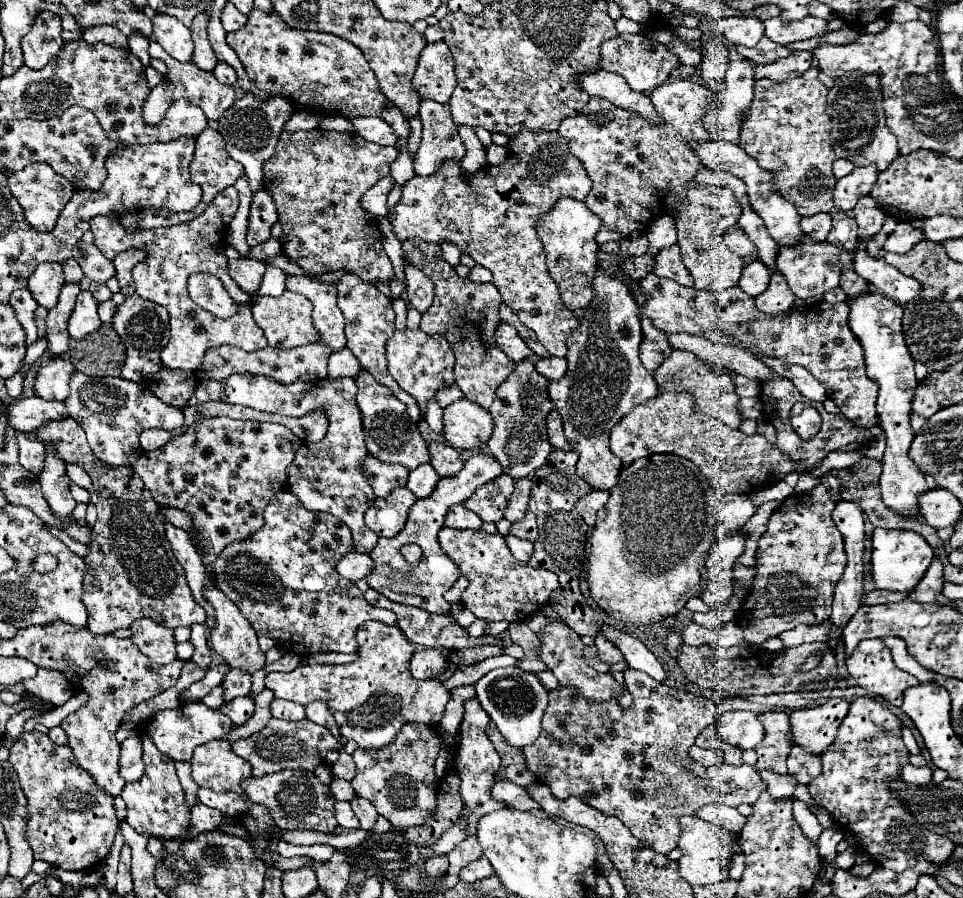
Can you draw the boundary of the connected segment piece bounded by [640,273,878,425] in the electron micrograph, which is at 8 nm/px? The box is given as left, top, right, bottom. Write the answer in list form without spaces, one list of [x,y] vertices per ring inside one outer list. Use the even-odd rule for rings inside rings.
[[[648,273],[648,277],[642,279],[642,289],[648,293],[648,303],[640,307],[642,317],[650,317],[652,323],[666,333],[690,333],[690,335],[706,335],[708,331],[724,331],[730,339],[734,339],[734,347],[740,349],[756,349],[760,355],[776,357],[792,365],[800,365],[808,369],[826,389],[826,395],[840,407],[844,417],[850,417],[856,425],[874,425],[876,421],[876,409],[874,401],[878,397],[878,383],[874,383],[864,369],[864,349],[858,341],[858,337],[852,333],[848,323],[850,307],[846,303],[820,303],[808,309],[808,313],[802,313],[798,309],[790,309],[786,313],[778,315],[766,315],[760,313],[754,305],[754,299],[744,293],[740,287],[730,287],[724,291],[700,291],[694,287],[684,287],[672,279],[658,277],[656,273]]]

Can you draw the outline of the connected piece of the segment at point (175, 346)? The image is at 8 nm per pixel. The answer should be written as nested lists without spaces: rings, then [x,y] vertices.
[[[226,187],[222,193],[216,195],[216,199],[208,205],[208,209],[182,225],[174,227],[160,227],[160,229],[150,229],[150,231],[126,231],[116,217],[104,217],[98,215],[94,221],[90,221],[92,233],[94,233],[94,245],[96,247],[112,247],[112,239],[132,239],[130,247],[142,247],[146,253],[146,259],[134,267],[132,274],[136,281],[136,293],[144,299],[150,299],[162,307],[168,309],[170,313],[170,329],[172,329],[172,339],[170,343],[162,349],[162,365],[170,369],[186,369],[186,371],[196,371],[202,365],[204,353],[214,347],[230,345],[238,347],[244,351],[260,351],[268,347],[266,337],[262,329],[254,323],[250,305],[242,309],[242,313],[230,317],[230,319],[218,319],[212,313],[204,311],[202,307],[194,305],[186,291],[186,279],[188,275],[196,271],[212,273],[222,283],[226,285],[226,291],[236,299],[248,303],[248,293],[238,287],[238,283],[230,277],[228,273],[228,257],[226,257],[226,233],[228,225],[234,219],[234,213],[238,211],[238,191],[236,187]]]

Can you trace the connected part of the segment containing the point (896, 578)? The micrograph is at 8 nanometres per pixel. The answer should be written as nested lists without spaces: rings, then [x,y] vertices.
[[[874,529],[872,533],[872,561],[870,561],[870,573],[872,583],[876,589],[886,591],[912,591],[918,581],[924,577],[926,569],[930,567],[934,557],[934,549],[926,543],[926,539],[914,531],[906,529]]]

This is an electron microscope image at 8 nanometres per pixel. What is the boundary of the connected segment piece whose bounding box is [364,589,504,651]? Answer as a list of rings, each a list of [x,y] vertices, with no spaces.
[[[368,589],[364,593],[366,601],[374,607],[386,607],[390,611],[394,611],[396,615],[396,623],[398,627],[402,629],[402,633],[408,637],[408,641],[414,641],[416,645],[422,645],[422,647],[446,647],[450,651],[460,651],[460,649],[470,649],[470,647],[478,647],[478,645],[498,645],[498,647],[504,647],[504,641],[500,637],[494,637],[494,635],[480,635],[480,637],[470,637],[468,631],[464,627],[460,627],[452,617],[448,615],[430,615],[428,611],[422,611],[420,607],[410,607],[410,605],[400,605],[400,603],[394,603],[382,595],[378,595],[374,589]]]

